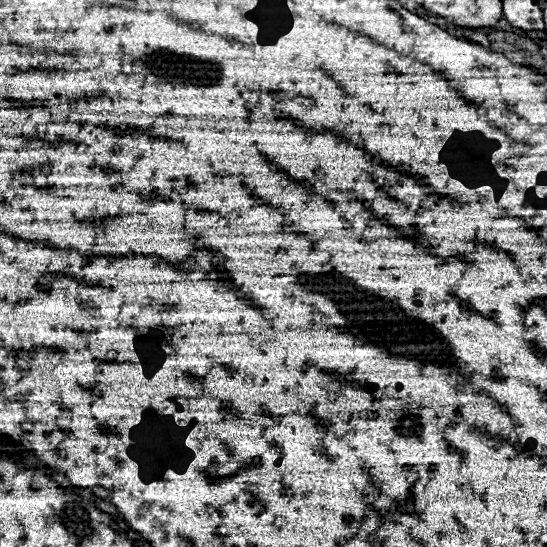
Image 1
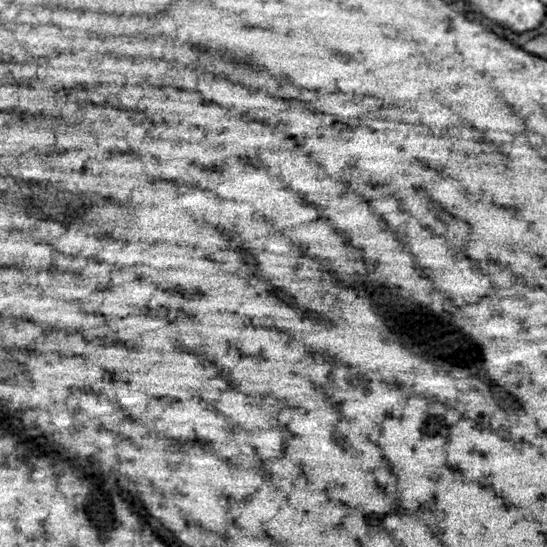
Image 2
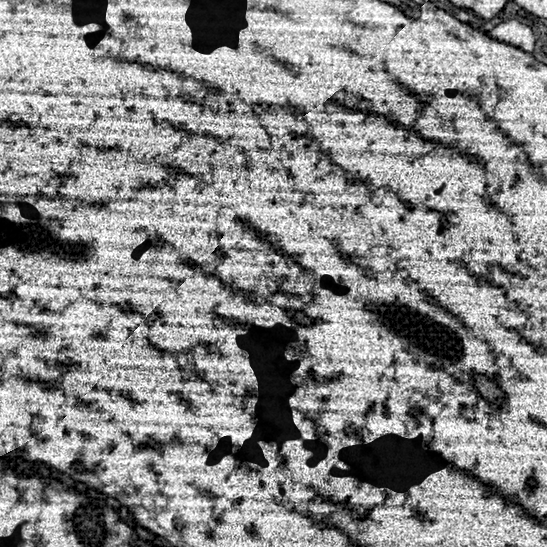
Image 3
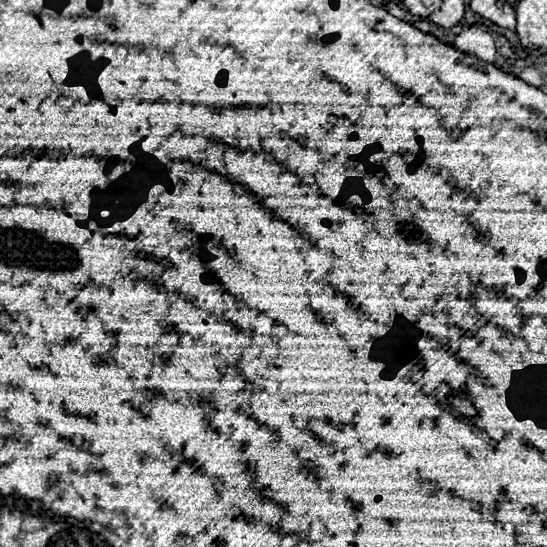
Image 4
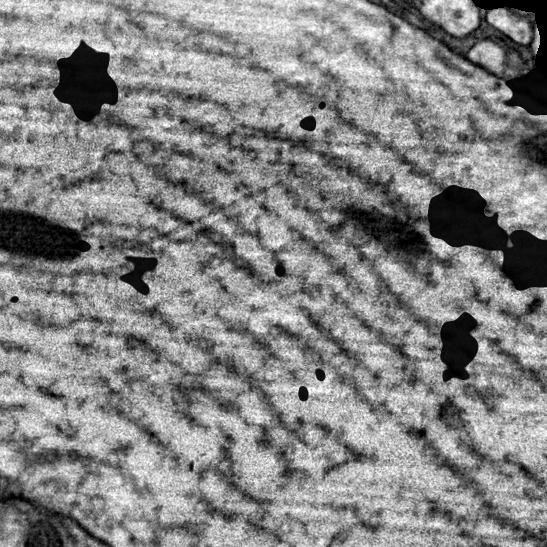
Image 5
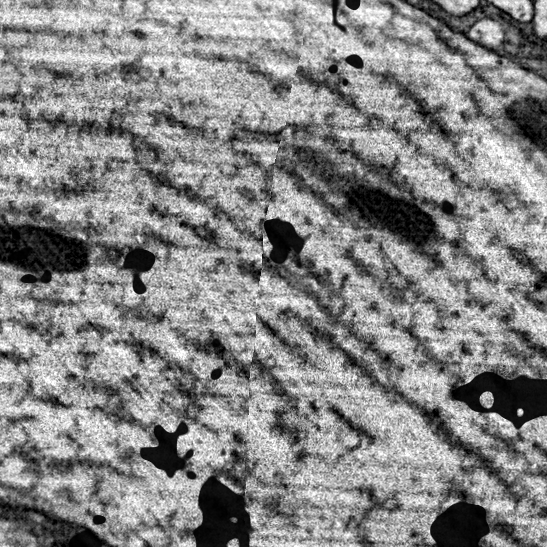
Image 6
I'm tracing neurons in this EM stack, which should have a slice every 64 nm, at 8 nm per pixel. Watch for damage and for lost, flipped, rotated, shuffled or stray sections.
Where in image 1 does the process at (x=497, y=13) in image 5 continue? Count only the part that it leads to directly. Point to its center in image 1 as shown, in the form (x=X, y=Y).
(x=520, y=10)

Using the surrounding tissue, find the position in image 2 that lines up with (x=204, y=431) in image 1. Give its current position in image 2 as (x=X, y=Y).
(x=229, y=422)

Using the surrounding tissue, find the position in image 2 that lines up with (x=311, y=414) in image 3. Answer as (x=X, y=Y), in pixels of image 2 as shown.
(x=328, y=418)

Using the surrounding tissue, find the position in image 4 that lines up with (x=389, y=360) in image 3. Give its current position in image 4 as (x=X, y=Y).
(x=358, y=375)

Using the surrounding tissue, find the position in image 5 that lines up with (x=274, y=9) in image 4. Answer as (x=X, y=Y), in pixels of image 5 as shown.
(x=289, y=9)

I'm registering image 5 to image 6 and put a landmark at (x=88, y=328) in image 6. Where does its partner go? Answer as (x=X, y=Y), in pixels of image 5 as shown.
(x=80, y=319)

